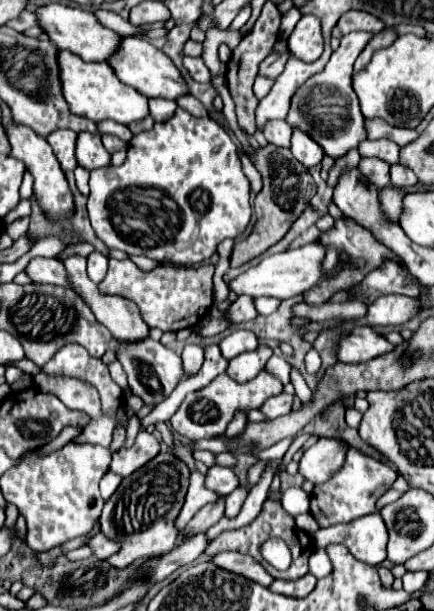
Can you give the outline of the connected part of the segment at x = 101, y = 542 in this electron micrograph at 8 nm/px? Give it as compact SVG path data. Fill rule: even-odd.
M102 532L100 534L96 534L90 542L88 542L88 546L94 550L94 554L100 558L100 560L104 560L104 558L108 558L108 556L112 556L112 554L116 554L120 548L120 544L114 540L110 540L110 538L106 538Z

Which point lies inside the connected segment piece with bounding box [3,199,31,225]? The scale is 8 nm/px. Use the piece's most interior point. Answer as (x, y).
(23, 209)

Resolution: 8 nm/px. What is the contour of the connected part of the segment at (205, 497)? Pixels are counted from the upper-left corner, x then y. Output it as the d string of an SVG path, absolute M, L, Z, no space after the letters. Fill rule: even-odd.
M192 472L190 474L190 488L188 488L188 494L186 494L186 502L184 502L184 508L182 508L182 512L180 512L178 520L176 520L176 526L182 530L202 506L206 506L208 502L218 502L218 500L220 500L220 494L216 494L216 492L206 488L204 474Z

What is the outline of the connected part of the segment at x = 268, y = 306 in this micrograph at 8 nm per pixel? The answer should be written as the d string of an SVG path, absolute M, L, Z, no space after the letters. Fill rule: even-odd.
M258 298L256 300L256 310L260 312L260 314L272 314L278 306L280 306L280 302L282 300L276 300L276 298Z

